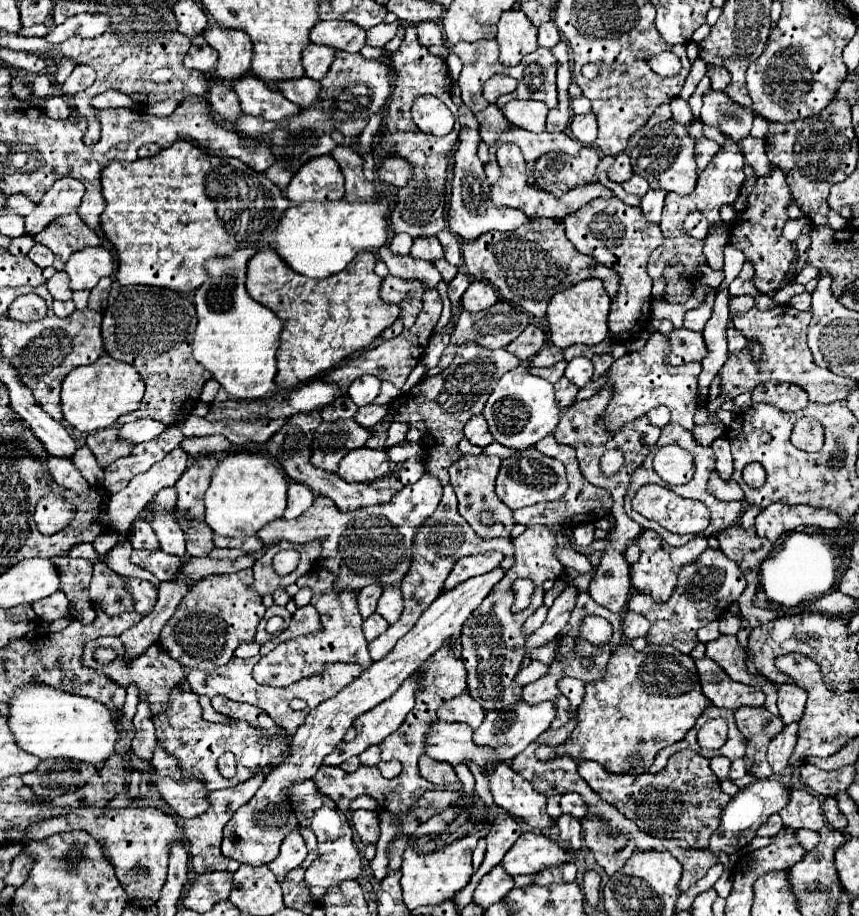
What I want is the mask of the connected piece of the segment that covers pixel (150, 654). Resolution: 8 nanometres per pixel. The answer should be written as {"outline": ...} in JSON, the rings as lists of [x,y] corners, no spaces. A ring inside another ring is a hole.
{"outline":[[[99,637],[99,639],[95,639],[95,641],[91,641],[91,643],[85,645],[85,649],[83,649],[83,663],[85,663],[87,667],[93,667],[93,669],[99,669],[99,671],[107,673],[107,677],[111,677],[113,681],[117,681],[117,683],[123,685],[123,687],[129,685],[129,683],[137,683],[141,697],[145,697],[145,699],[151,703],[151,709],[153,709],[155,713],[161,713],[163,709],[167,709],[169,691],[171,691],[171,687],[181,685],[181,681],[183,681],[183,677],[185,677],[185,669],[183,669],[177,661],[171,661],[171,657],[167,657],[167,653],[163,653],[163,647],[157,645],[157,643],[151,645],[145,653],[141,653],[135,661],[131,661],[131,665],[123,665],[121,655],[123,655],[123,643],[121,643],[119,637]],[[97,647],[115,649],[115,651],[119,651],[119,655],[117,655],[111,663],[107,663],[107,665],[105,665],[105,663],[99,663],[99,661],[93,657],[93,653],[97,651]]]}

